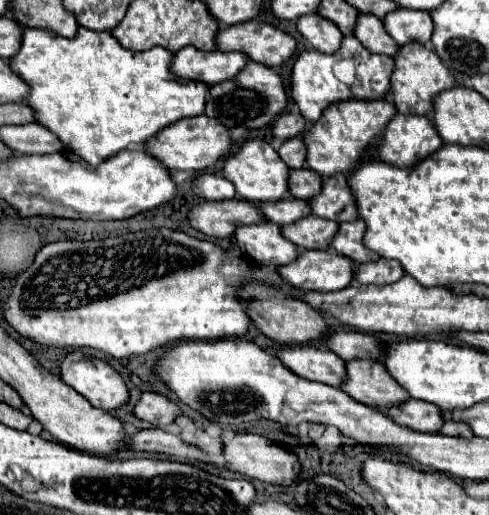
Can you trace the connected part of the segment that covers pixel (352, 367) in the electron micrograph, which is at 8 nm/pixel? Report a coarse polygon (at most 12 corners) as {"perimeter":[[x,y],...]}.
{"perimeter":[[346,362],[346,394],[384,408],[410,394],[382,362]]}

